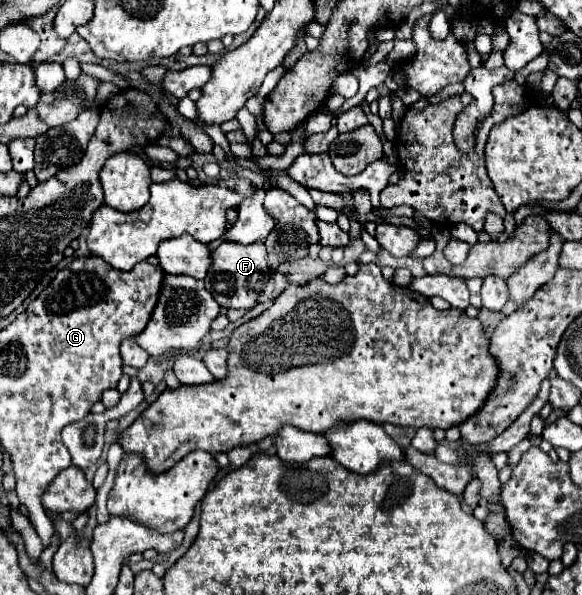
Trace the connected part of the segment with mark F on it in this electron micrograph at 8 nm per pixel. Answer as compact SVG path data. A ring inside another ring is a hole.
M220 243L218 249L212 251L214 255L214 265L208 269L206 275L206 289L214 295L214 299L220 303L224 309L250 309L256 305L260 293L264 291L272 269L268 265L268 249L266 245L254 243L254 245L234 245L234 243Z

